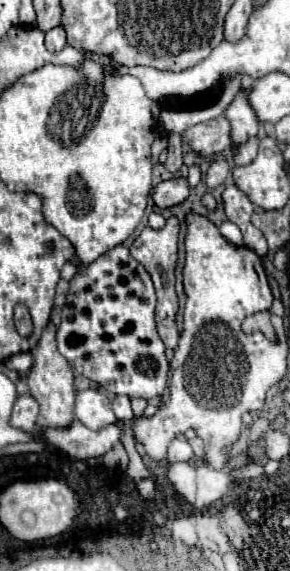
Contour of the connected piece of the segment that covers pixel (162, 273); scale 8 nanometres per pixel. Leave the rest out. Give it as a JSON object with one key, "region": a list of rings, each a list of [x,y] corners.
{"region":[[[171,215],[163,229],[145,227],[141,231],[141,235],[131,245],[131,255],[139,263],[145,265],[145,269],[149,271],[149,275],[153,279],[153,285],[157,289],[157,331],[159,331],[159,337],[163,339],[163,343],[167,347],[171,347],[171,349],[177,347],[177,339],[179,339],[179,331],[177,331],[177,325],[175,325],[175,315],[177,315],[177,309],[179,309],[179,297],[175,293],[175,267],[177,267],[177,253],[179,253],[179,247],[177,247],[179,227],[181,227],[181,221],[175,215]]]}

